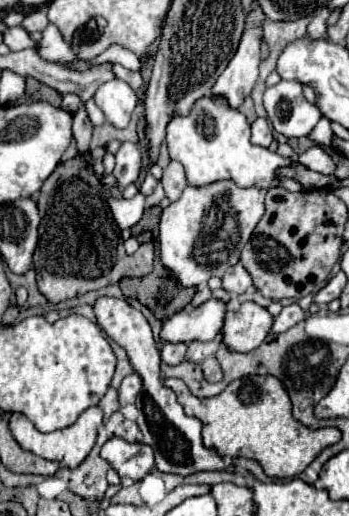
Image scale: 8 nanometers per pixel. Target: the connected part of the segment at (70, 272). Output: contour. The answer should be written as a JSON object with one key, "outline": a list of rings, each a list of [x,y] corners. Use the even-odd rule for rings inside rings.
{"outline":[[[80,157],[60,163],[54,173],[46,179],[38,195],[38,209],[40,209],[40,239],[34,251],[34,269],[38,273],[38,289],[46,295],[50,303],[58,303],[86,291],[96,291],[106,287],[108,283],[118,283],[122,277],[144,277],[152,271],[154,259],[154,241],[146,241],[134,255],[126,255],[124,239],[120,235],[120,227],[112,217],[108,201],[102,193],[100,181],[92,175],[92,171],[80,167]]]}

